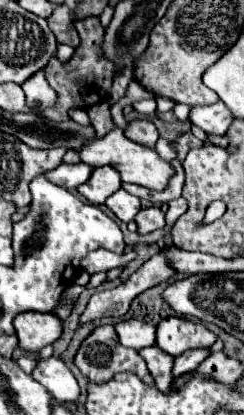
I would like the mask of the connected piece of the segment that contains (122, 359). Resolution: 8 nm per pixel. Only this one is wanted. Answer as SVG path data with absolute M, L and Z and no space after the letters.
M98 327L80 345L74 363L88 377L88 381L106 383L116 373L134 371L148 385L154 383L146 361L138 355L138 351L120 345L114 327Z

